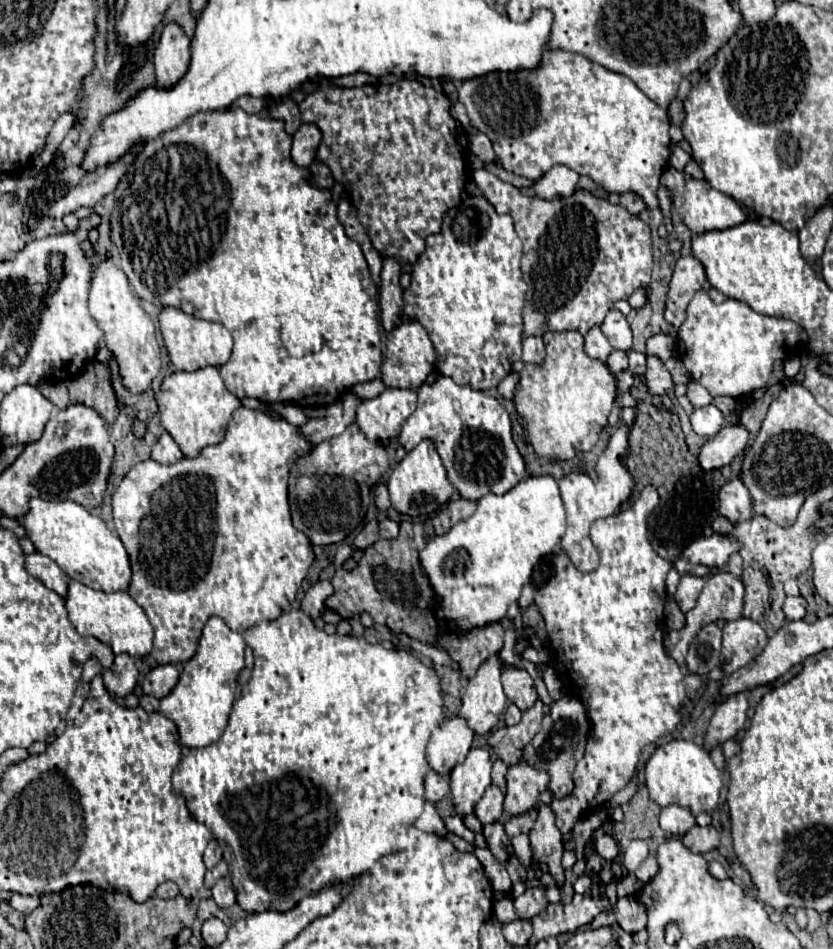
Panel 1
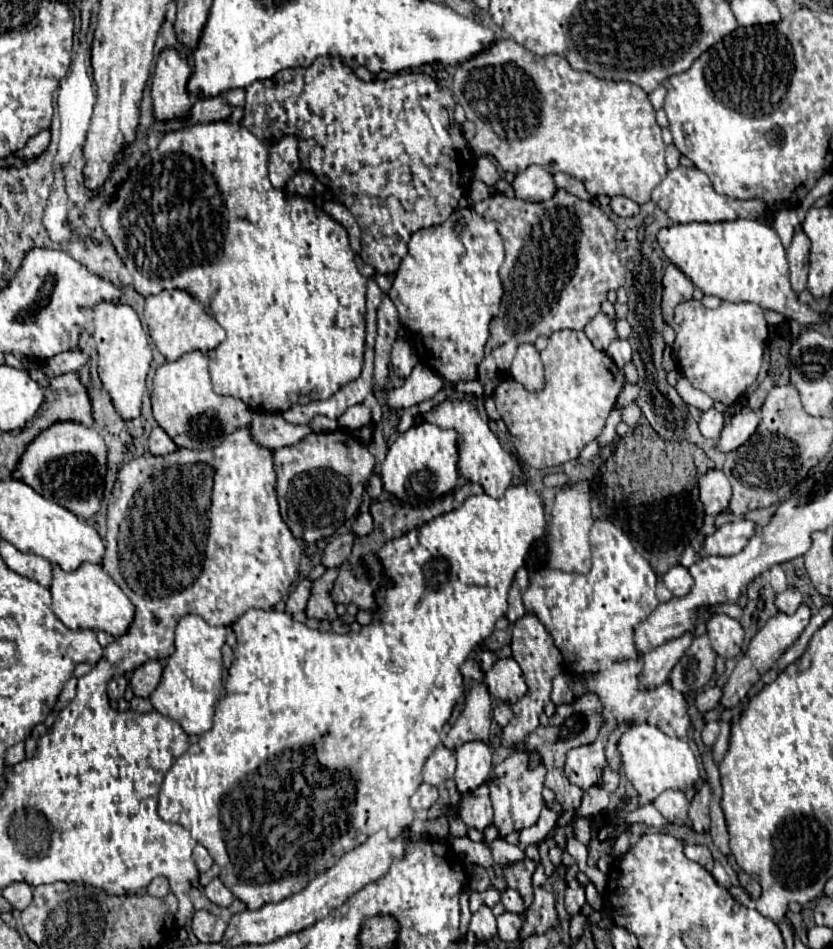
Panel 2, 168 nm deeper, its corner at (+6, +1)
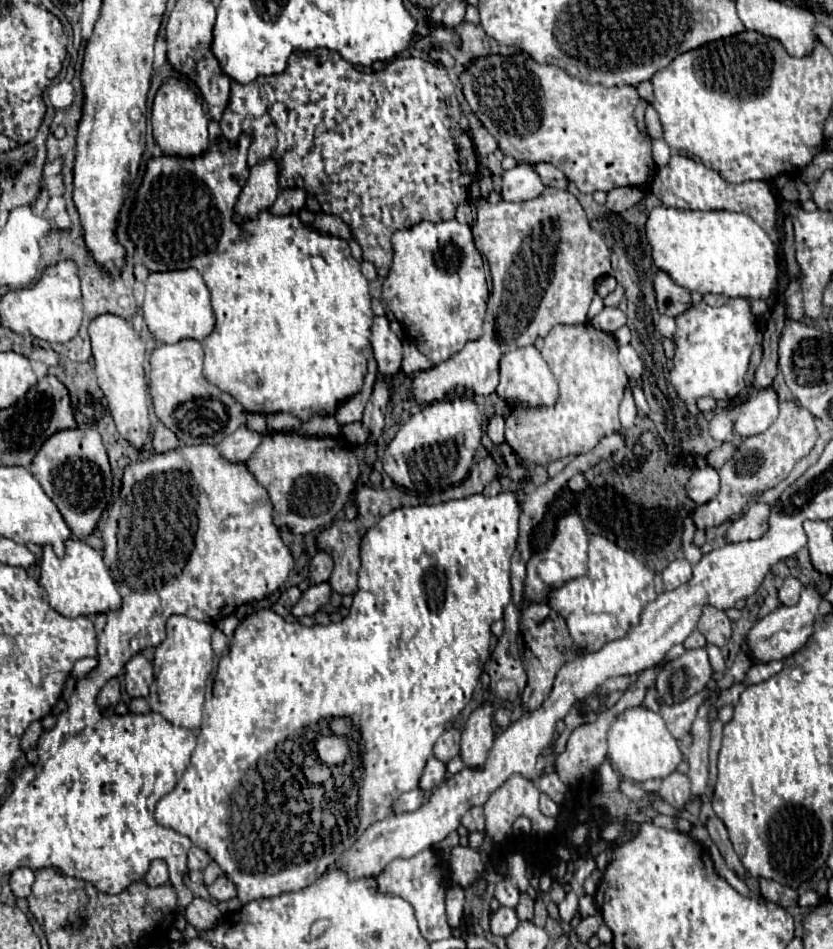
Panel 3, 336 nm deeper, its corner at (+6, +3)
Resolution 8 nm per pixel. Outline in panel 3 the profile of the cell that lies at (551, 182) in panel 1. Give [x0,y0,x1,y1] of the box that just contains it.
[501,165,545,203]

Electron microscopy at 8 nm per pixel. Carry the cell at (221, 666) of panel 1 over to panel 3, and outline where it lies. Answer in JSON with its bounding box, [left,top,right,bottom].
[149,615,213,729]

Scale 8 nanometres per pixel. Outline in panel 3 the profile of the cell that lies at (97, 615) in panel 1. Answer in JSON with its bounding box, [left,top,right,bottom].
[39,539,121,617]

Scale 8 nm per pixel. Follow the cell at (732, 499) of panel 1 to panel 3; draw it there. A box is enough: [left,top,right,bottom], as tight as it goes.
[685,467,719,503]

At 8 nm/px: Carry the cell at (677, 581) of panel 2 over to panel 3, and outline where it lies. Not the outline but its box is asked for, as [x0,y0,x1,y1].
[663,559,691,589]

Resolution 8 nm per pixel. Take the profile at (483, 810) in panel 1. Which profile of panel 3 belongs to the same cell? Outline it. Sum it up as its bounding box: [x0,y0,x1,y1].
[461,807,485,831]

